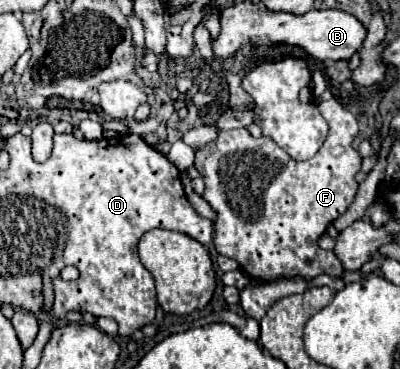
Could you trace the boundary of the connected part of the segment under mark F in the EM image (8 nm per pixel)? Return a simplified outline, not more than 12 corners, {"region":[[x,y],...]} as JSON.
{"region":[[357,118],[297,162],[221,130],[195,154],[219,254],[249,278],[339,278],[317,240],[351,206]]}

